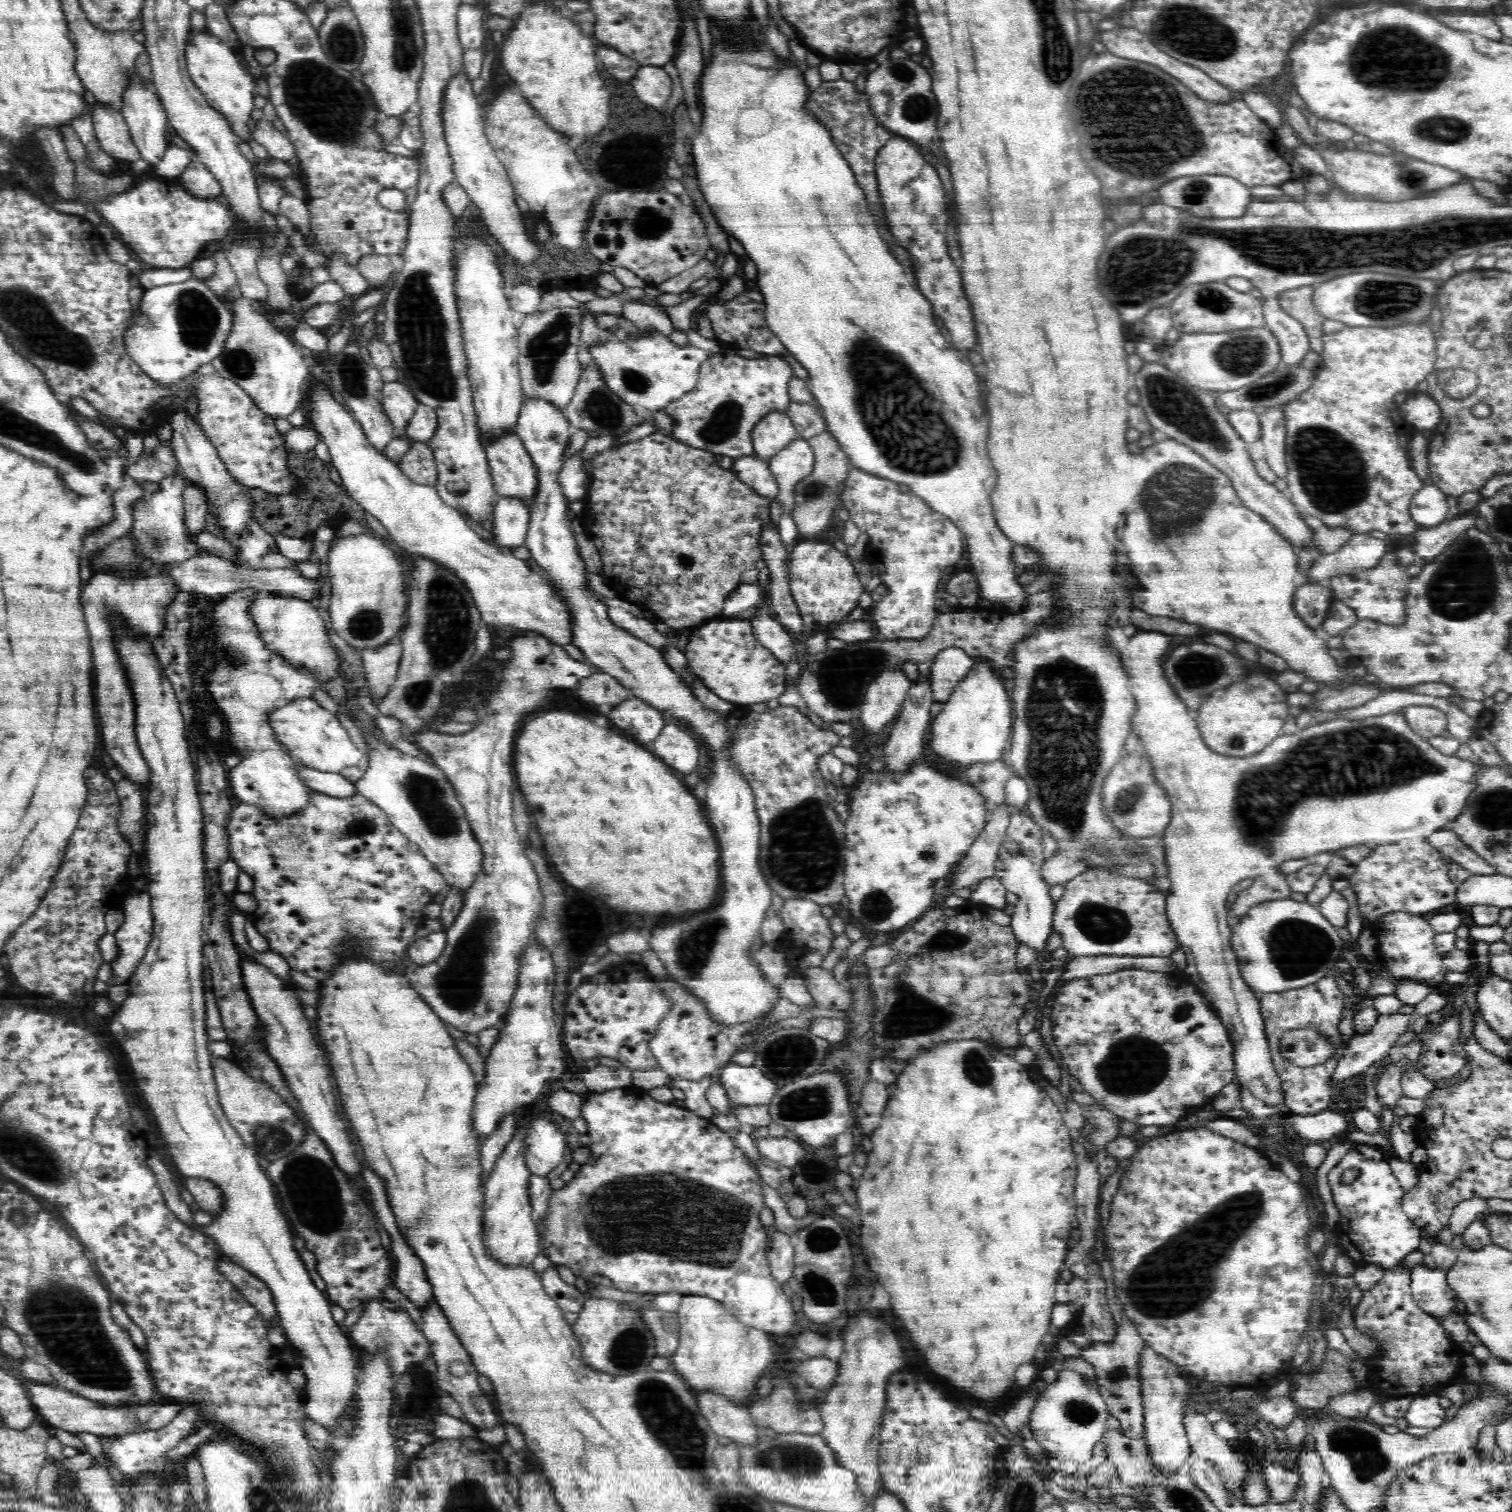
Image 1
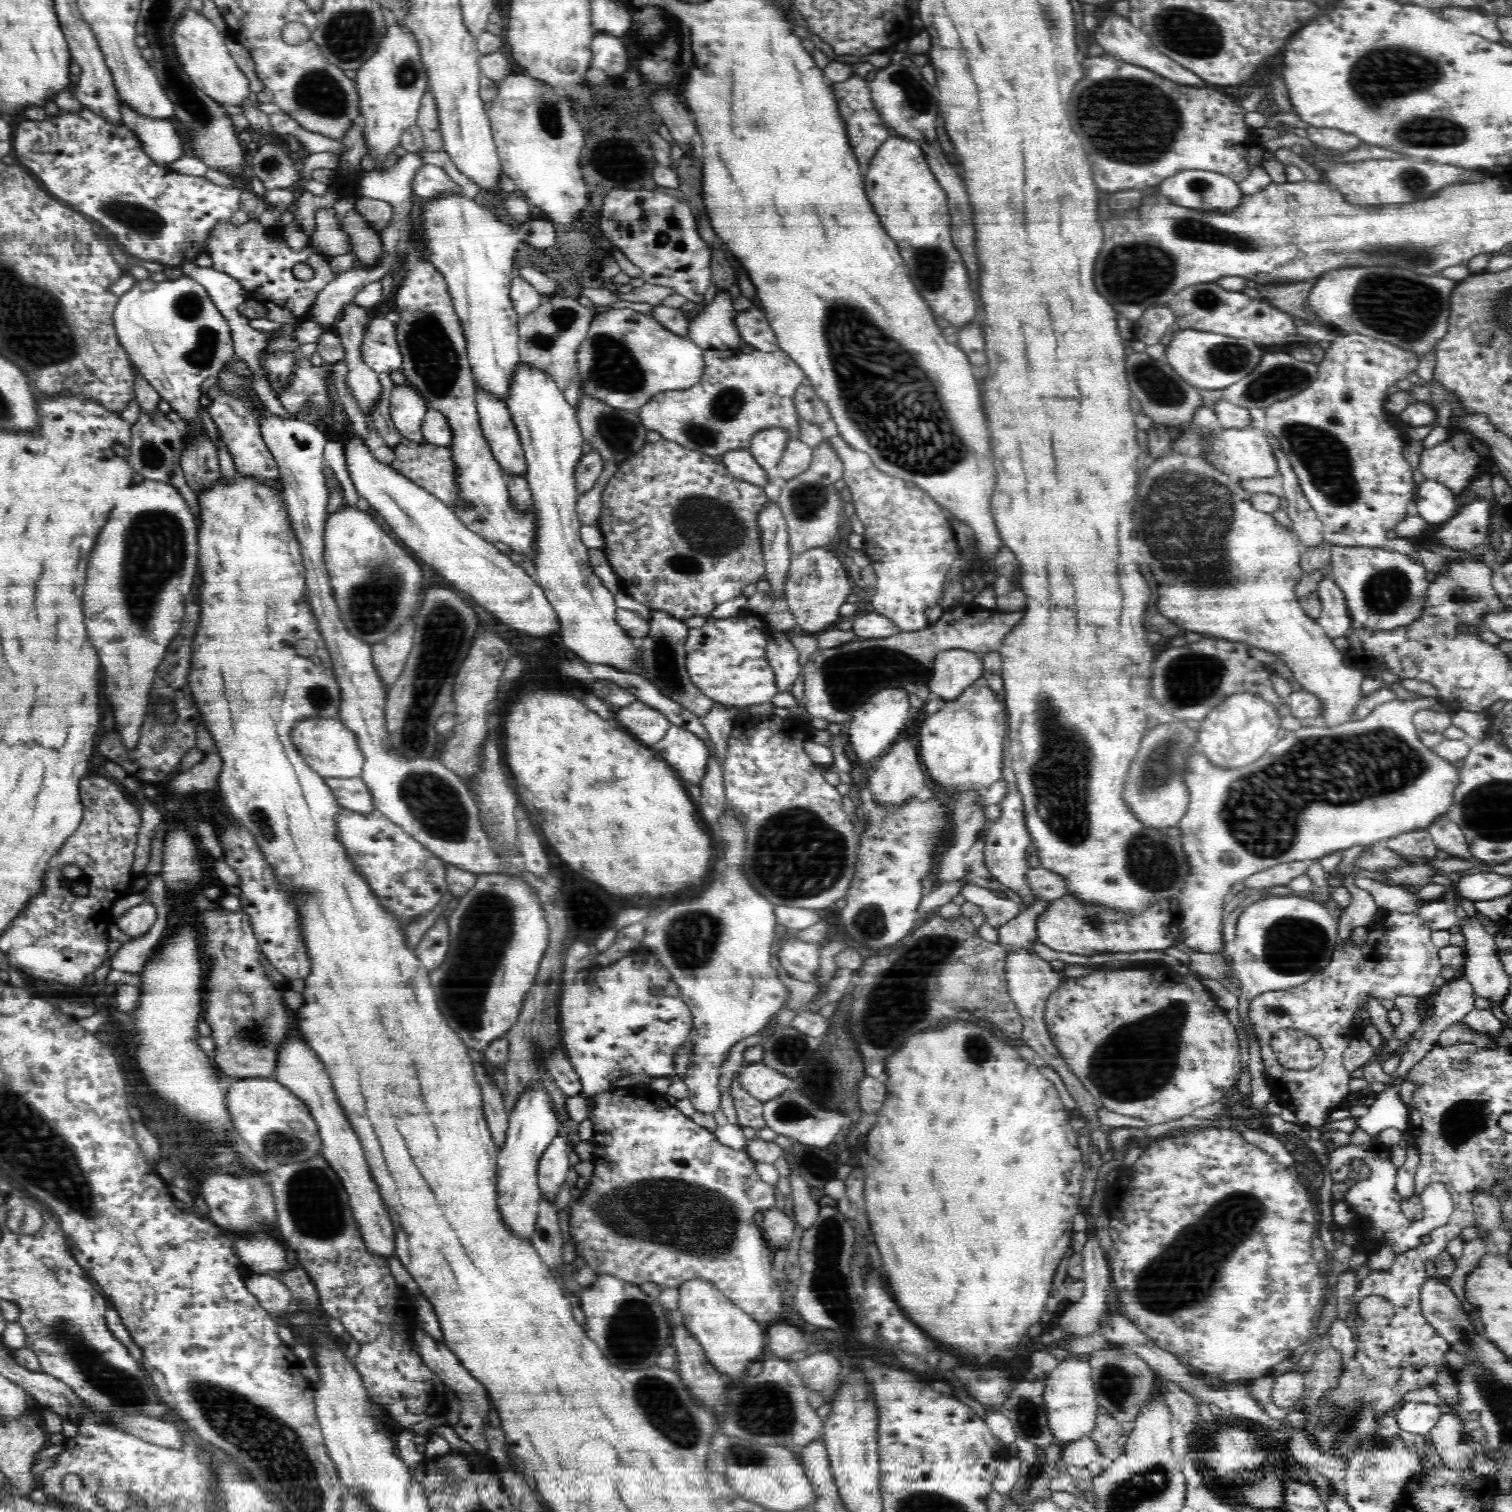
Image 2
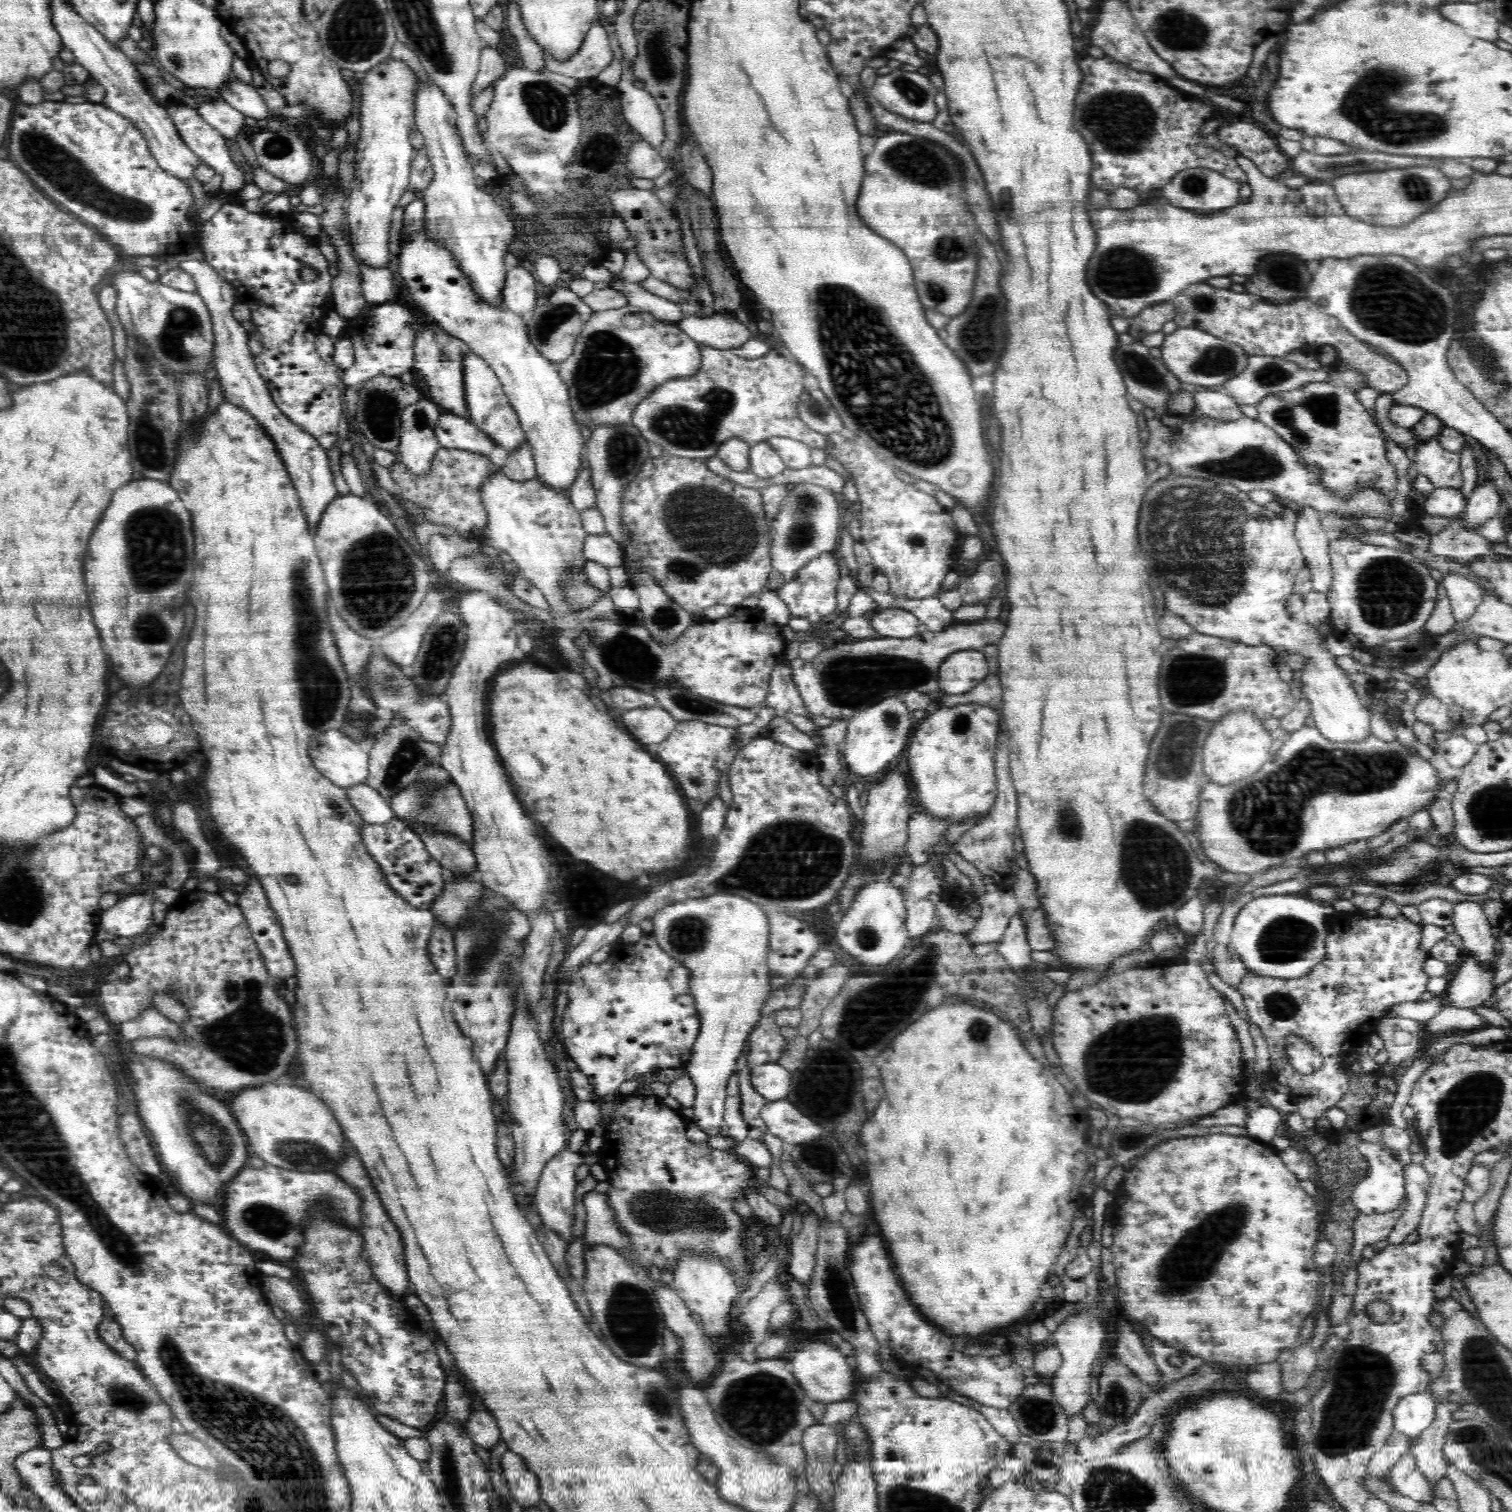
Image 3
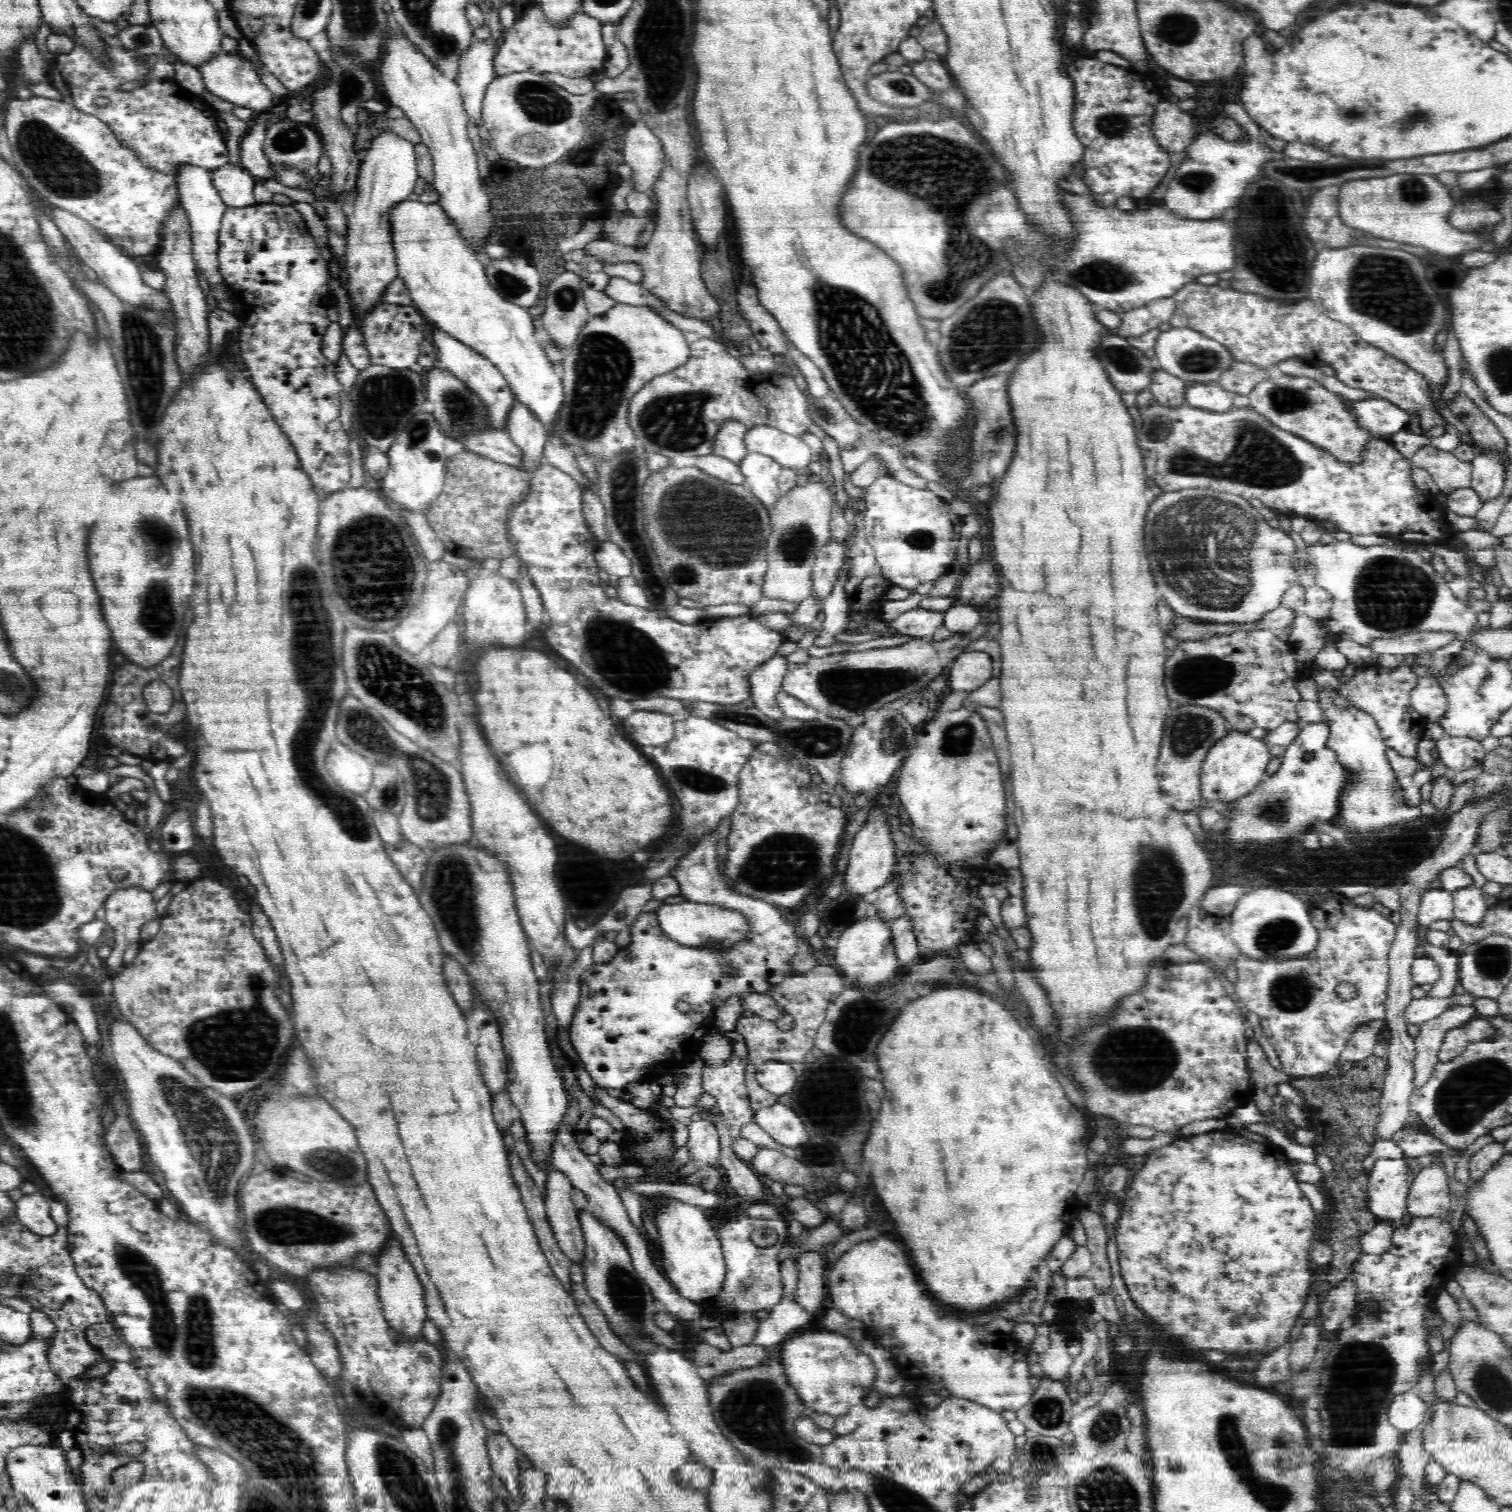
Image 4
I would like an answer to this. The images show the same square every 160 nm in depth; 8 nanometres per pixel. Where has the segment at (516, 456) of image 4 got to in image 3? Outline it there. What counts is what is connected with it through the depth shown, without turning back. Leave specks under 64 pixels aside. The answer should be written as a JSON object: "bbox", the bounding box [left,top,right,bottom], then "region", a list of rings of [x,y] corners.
{"bbox":[434,412,497,456],"region":[[[444,412],[436,422],[434,430],[436,439],[446,448],[480,452],[483,456],[490,456],[497,447],[471,420],[464,420],[455,414]]]}

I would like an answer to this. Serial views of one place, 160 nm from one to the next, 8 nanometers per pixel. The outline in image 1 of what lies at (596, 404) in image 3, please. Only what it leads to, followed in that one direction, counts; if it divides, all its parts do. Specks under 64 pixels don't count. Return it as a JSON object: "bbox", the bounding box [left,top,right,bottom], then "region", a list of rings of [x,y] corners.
{"bbox":[589,331,711,410],"region":[[[644,331],[640,336],[632,336],[618,341],[605,340],[593,344],[589,348],[590,356],[597,364],[597,370],[601,372],[606,386],[619,396],[624,402],[632,406],[644,406],[648,410],[662,410],[676,402],[684,394],[692,392],[696,388],[699,376],[702,374],[702,364],[711,355],[711,352],[688,344],[676,346],[669,336],[656,331]]]}

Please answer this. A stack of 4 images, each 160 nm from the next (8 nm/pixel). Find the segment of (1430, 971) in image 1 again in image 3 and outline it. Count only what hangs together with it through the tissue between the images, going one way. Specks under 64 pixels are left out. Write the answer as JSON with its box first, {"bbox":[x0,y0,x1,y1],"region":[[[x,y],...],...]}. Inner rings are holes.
{"bbox":[1237,911,1430,1120],"region":[[[1337,911],[1336,915],[1329,919],[1327,927],[1329,930],[1325,946],[1327,957],[1324,958],[1322,962],[1319,962],[1319,964],[1316,965],[1310,973],[1305,974],[1303,977],[1300,977],[1296,980],[1281,980],[1277,979],[1276,977],[1255,976],[1255,974],[1252,974],[1252,972],[1248,972],[1247,970],[1245,977],[1242,978],[1241,982],[1237,984],[1237,990],[1243,997],[1243,1002],[1246,1006],[1247,1014],[1249,1015],[1250,1020],[1254,1022],[1258,1028],[1260,1028],[1267,1042],[1267,1047],[1271,1056],[1270,1070],[1268,1073],[1269,1079],[1273,1079],[1278,1083],[1288,1085],[1288,1087],[1290,1087],[1289,1097],[1294,1103],[1296,1103],[1296,1107],[1298,1107],[1297,1112],[1300,1113],[1304,1119],[1312,1118],[1313,1120],[1317,1120],[1318,1118],[1325,1116],[1326,1110],[1336,1106],[1337,1102],[1342,1100],[1342,1097],[1344,1097],[1349,1091],[1350,1079],[1345,1073],[1345,1066],[1343,1065],[1343,1061],[1340,1056],[1346,1053],[1350,1054],[1357,1047],[1361,1047],[1363,1044],[1368,1043],[1368,1038],[1370,1038],[1372,1034],[1376,1034],[1375,1028],[1378,1026],[1378,1022],[1380,1022],[1380,1020],[1383,1018],[1388,1017],[1388,1008],[1390,1008],[1390,1006],[1394,1006],[1395,1004],[1402,1004],[1404,1002],[1418,1000],[1418,998],[1420,998],[1424,992],[1428,991],[1427,985],[1430,980],[1430,976],[1428,976],[1422,970],[1422,964],[1424,964],[1424,961],[1430,957],[1430,955],[1428,954],[1428,950],[1420,950],[1420,947],[1418,947],[1420,940],[1422,940],[1423,927],[1422,925],[1420,926],[1416,923],[1412,923],[1412,921],[1409,918],[1406,918],[1404,915],[1399,914],[1395,918],[1386,918],[1380,916],[1363,918],[1355,912],[1344,913]],[[1342,986],[1345,987],[1343,993],[1336,991],[1338,987]],[[1288,1034],[1299,1035],[1300,1038],[1306,1039],[1306,1041],[1310,1042],[1316,1050],[1320,1051],[1323,1059],[1322,1066],[1318,1070],[1315,1070],[1310,1074],[1302,1074],[1288,1064],[1287,1056],[1285,1056],[1285,1050],[1283,1048],[1284,1038],[1286,1038]]]}

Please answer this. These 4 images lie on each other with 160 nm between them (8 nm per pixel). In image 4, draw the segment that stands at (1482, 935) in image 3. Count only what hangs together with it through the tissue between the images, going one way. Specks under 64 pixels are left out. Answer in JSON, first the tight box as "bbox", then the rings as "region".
{"bbox":[1453,883,1488,925],"region":[[[1472,883],[1453,892],[1453,918],[1470,925],[1477,925],[1486,914],[1488,904],[1483,891]]]}

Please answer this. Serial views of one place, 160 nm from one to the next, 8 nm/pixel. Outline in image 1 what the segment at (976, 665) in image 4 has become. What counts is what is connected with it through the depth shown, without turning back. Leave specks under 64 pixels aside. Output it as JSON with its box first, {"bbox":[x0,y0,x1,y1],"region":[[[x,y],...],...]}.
{"bbox":[930,649,973,703],"region":[[[945,649],[931,666],[930,687],[937,702],[945,703],[969,674],[973,658],[961,649]]]}

